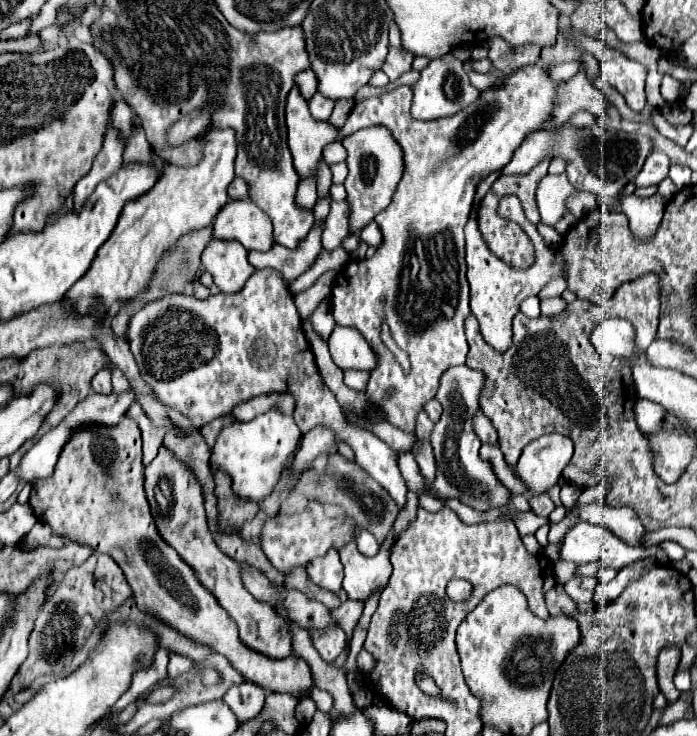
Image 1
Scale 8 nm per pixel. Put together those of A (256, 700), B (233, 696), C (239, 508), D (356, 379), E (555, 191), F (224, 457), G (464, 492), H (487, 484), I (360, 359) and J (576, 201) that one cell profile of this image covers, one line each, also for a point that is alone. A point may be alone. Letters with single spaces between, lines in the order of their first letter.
A B
C
D
E
F
G H
I
J

